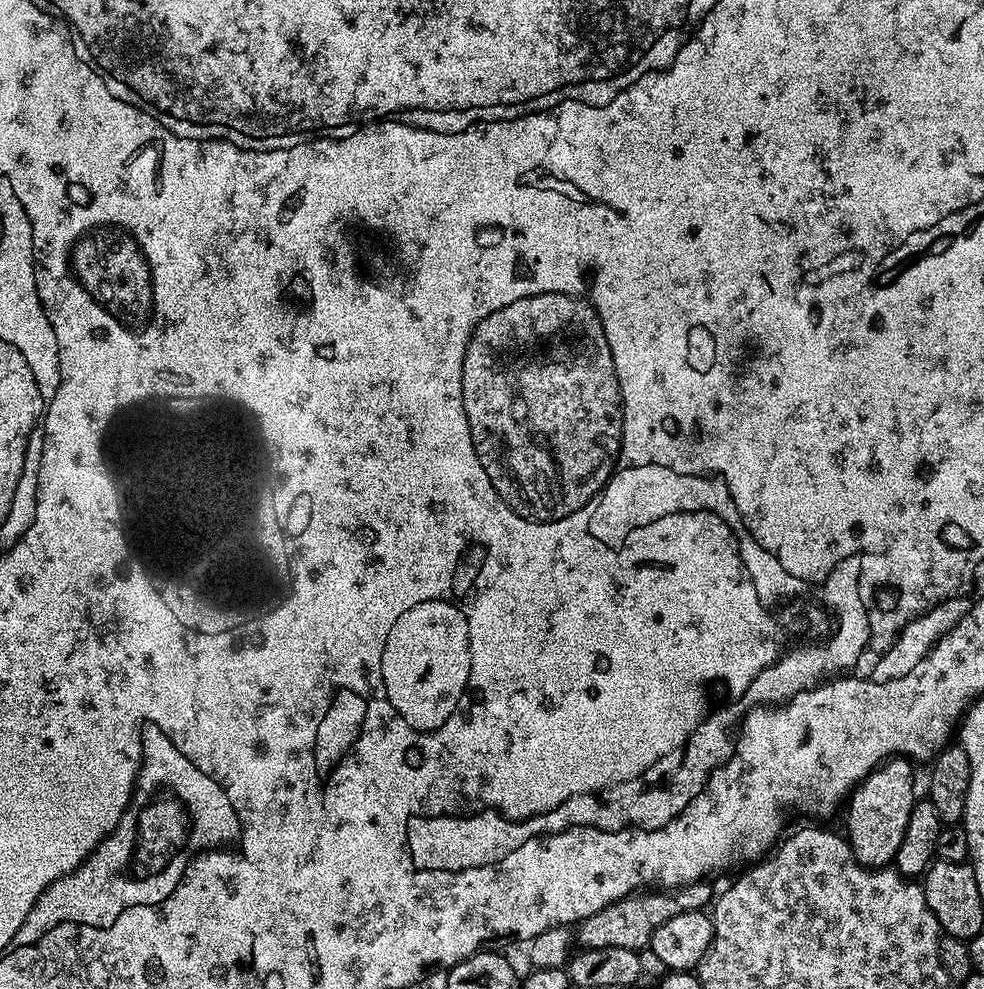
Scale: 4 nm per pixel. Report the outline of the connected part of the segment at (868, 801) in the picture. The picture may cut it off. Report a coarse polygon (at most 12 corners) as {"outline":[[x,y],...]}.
{"outline":[[889,758],[852,789],[846,839],[886,868],[918,799],[913,761]]}

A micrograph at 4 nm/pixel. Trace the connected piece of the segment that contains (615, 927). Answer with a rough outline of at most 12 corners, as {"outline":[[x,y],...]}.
{"outline":[[704,880],[640,890],[579,921],[581,949],[640,952],[677,914],[703,911]]}

